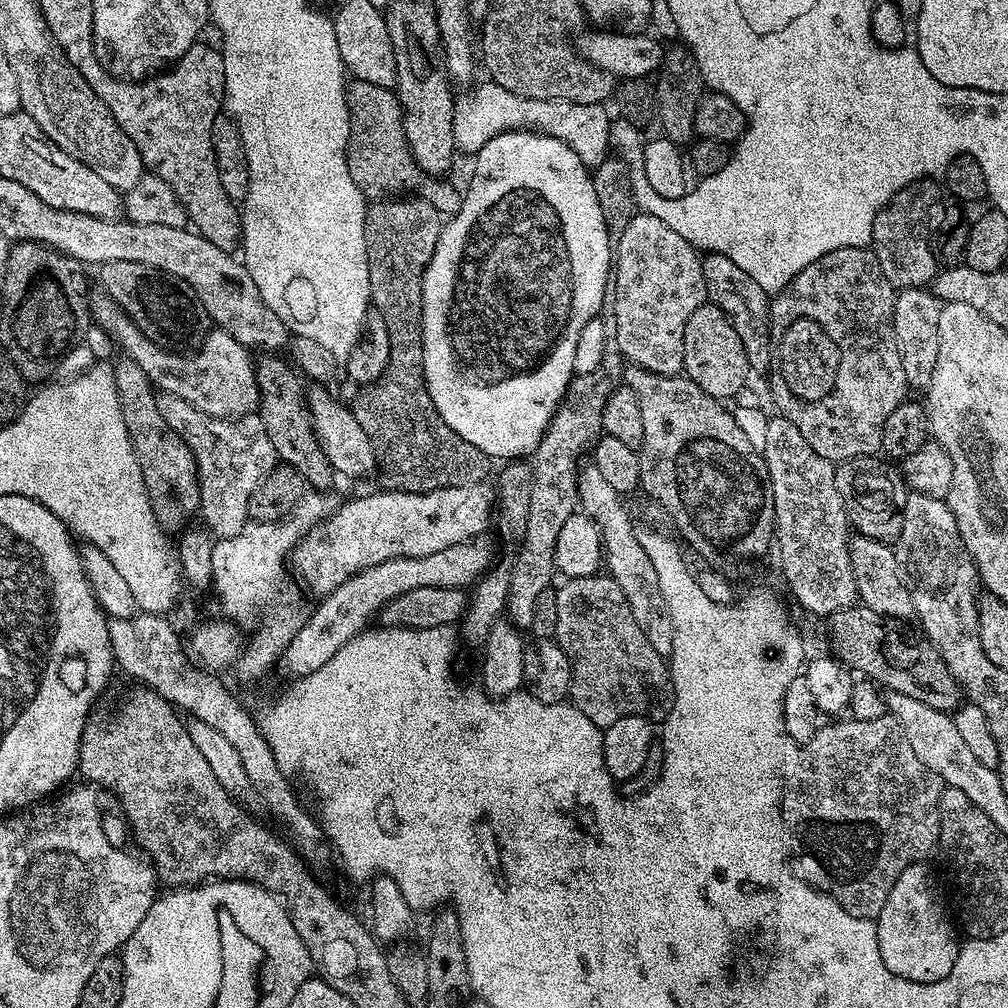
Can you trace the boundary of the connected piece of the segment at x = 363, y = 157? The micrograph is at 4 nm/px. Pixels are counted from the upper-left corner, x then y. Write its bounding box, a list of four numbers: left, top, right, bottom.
[347,79,461,217]

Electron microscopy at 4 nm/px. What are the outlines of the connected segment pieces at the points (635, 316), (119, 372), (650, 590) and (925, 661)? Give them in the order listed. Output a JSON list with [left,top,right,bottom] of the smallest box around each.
[[613,212,707,376],[114,358,200,530],[576,462,677,657],[826,606,960,714]]

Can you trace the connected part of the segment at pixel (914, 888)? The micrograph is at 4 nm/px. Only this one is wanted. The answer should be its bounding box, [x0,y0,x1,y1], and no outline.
[874,863,961,982]

